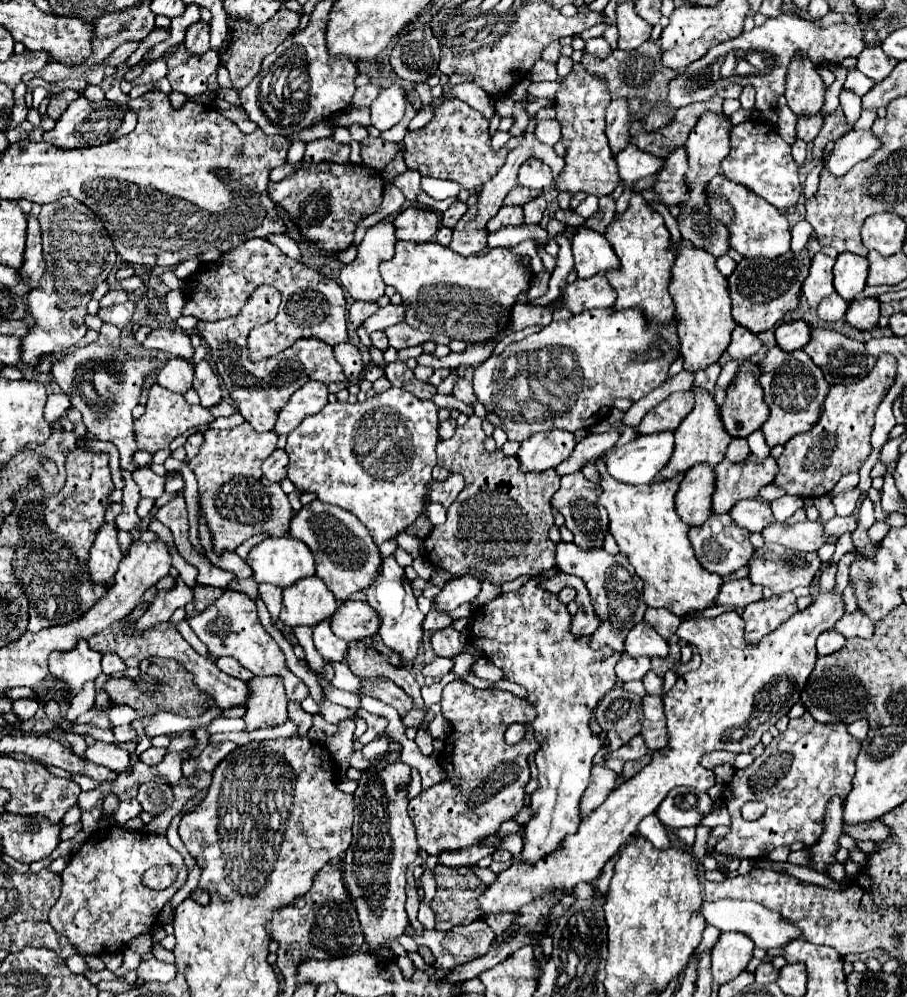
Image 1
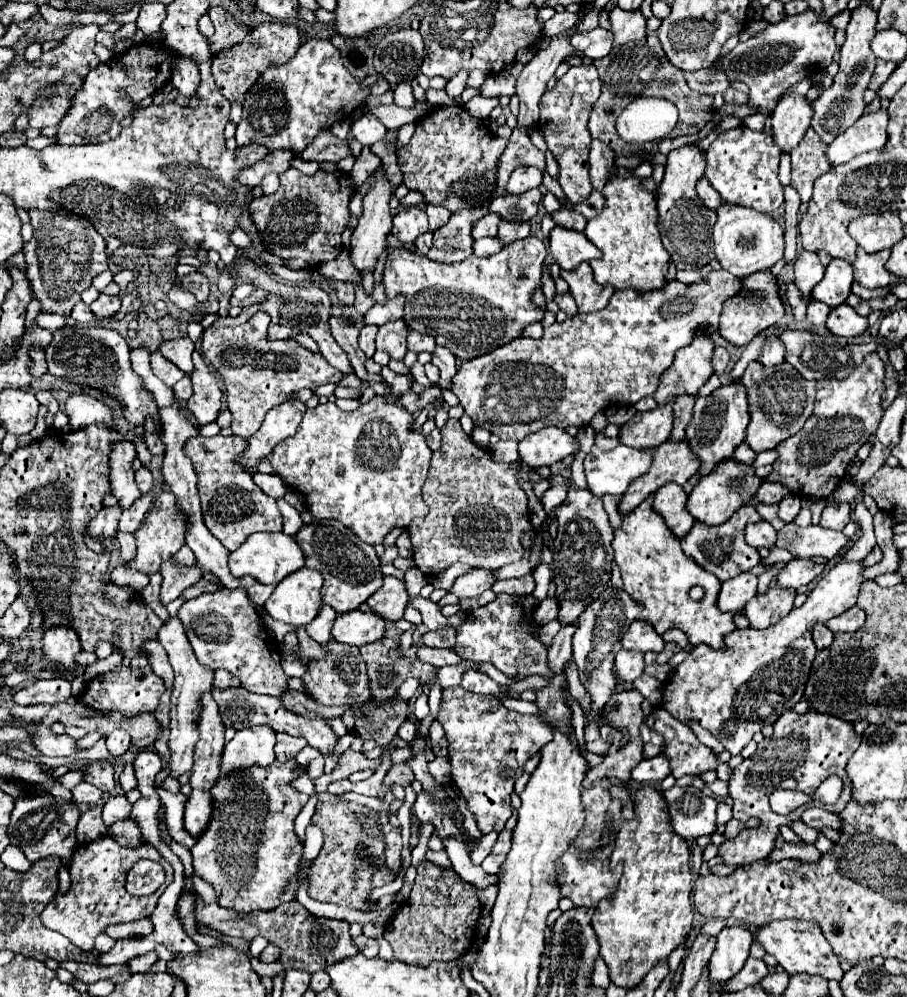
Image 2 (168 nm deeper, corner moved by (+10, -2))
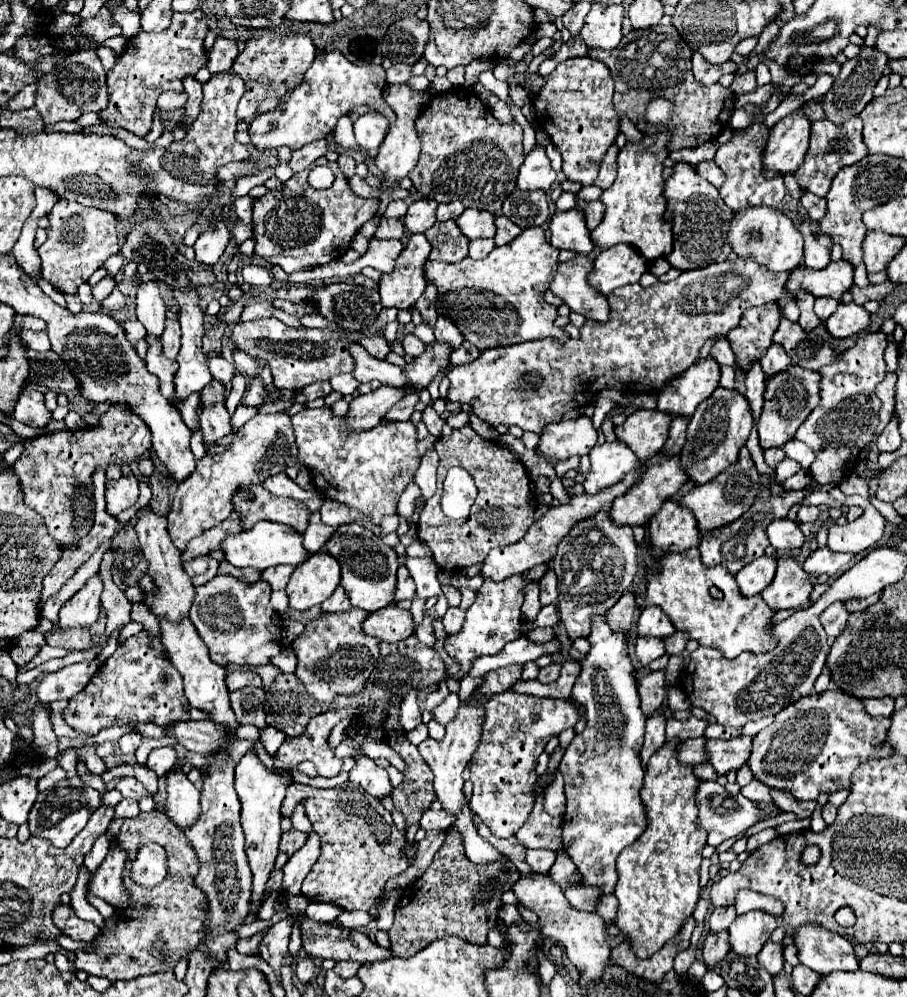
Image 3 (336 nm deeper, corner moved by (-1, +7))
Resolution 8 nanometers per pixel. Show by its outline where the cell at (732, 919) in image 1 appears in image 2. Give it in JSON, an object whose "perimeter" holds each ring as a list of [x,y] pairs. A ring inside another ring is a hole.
{"perimeter":[[[770,921],[768,925],[762,925],[754,933],[754,941],[764,947],[766,953],[774,955],[776,961],[788,971],[788,973],[810,973],[820,975],[824,979],[836,979],[840,981],[844,971],[840,967],[838,957],[834,955],[832,947],[828,945],[826,937],[822,935],[820,927],[814,921]]]}

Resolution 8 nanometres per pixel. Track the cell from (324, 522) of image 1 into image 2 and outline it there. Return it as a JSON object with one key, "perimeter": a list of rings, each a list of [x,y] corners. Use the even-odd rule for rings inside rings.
{"perimeter":[[[316,519],[312,523],[304,523],[294,537],[304,549],[306,567],[322,573],[322,601],[324,605],[330,605],[336,613],[358,609],[376,589],[380,589],[382,571],[374,547],[362,543],[346,525],[340,525],[338,521]]]}

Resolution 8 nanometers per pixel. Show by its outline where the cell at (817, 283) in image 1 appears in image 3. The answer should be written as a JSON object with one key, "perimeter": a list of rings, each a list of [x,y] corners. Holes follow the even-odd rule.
{"perimeter":[[[803,216],[799,222],[799,232],[805,238],[805,266],[821,270],[831,262],[831,238],[821,232],[819,222]]]}

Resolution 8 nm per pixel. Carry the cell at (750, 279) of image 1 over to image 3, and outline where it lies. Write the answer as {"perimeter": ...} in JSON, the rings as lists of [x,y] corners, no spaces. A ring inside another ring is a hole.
{"perimeter":[[[765,304],[761,308],[749,308],[739,326],[735,326],[727,340],[735,352],[735,368],[747,372],[753,362],[759,362],[763,352],[771,346],[775,328],[779,326],[777,304]]]}

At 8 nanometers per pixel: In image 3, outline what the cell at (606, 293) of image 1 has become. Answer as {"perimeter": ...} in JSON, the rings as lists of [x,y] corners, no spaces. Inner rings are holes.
{"perimeter":[[[617,244],[615,248],[607,248],[599,254],[593,272],[589,274],[589,284],[607,296],[619,286],[639,282],[643,272],[647,272],[643,256],[639,256],[639,252],[629,244]]]}

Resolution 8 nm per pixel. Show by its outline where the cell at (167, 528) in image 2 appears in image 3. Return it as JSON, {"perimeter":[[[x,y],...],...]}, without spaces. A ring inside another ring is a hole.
{"perimeter":[[[285,412],[259,414],[251,418],[243,428],[235,430],[233,442],[223,452],[213,456],[205,454],[197,462],[197,470],[179,484],[173,498],[173,508],[167,514],[169,536],[179,552],[183,552],[193,536],[199,536],[203,530],[229,518],[233,512],[231,498],[243,484],[263,484],[267,476],[275,476],[297,464],[297,456],[299,450],[291,428],[291,416]]]}

